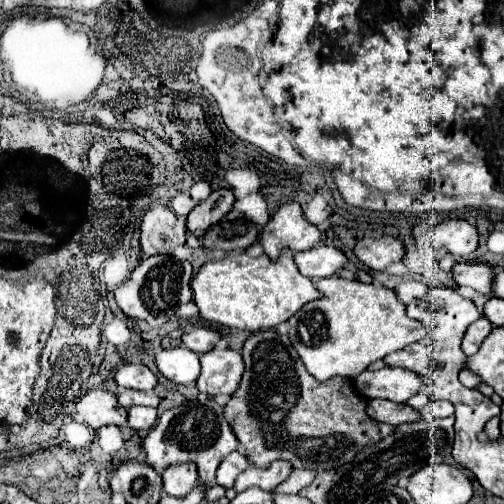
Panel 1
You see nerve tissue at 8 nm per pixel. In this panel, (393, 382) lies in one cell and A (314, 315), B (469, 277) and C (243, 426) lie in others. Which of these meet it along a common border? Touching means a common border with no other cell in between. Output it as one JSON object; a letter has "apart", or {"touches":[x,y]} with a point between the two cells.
{"A":{"touches":[359,373]},"B":"apart","C":{"touches":[356,391]}}

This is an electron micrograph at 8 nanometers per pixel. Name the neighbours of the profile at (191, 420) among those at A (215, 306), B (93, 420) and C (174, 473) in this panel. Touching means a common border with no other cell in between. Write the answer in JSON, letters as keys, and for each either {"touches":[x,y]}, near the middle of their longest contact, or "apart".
{"A":"apart","B":"apart","C":{"touches":[184,462]}}

